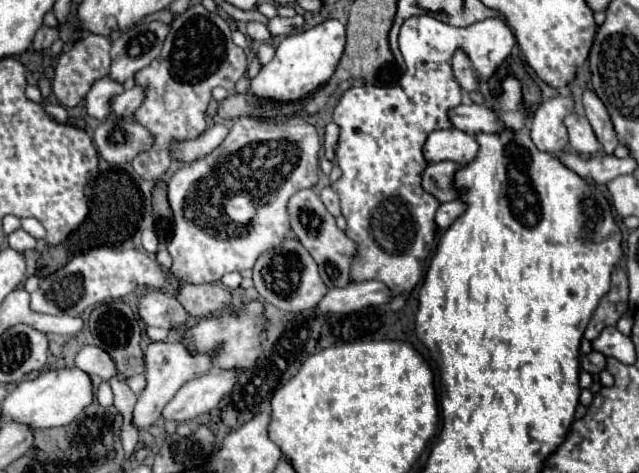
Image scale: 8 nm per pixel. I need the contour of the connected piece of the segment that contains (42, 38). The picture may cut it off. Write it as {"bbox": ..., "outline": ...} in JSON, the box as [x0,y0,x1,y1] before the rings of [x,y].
{"bbox":[34,25,60,49],"outline":[[[42,25],[34,37],[34,49],[48,49],[56,39],[60,37],[60,25],[58,27],[48,27]]]}

